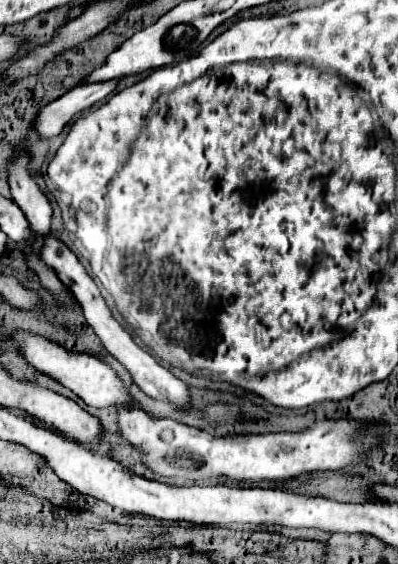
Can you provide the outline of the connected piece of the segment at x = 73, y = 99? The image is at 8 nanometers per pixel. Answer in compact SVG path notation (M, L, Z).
M120 78L106 80L106 82L94 82L94 84L82 84L82 86L72 88L68 94L50 102L48 106L40 110L36 124L34 124L36 130L40 132L42 138L58 136L74 116L86 112L94 104L108 98L116 90L118 82Z

